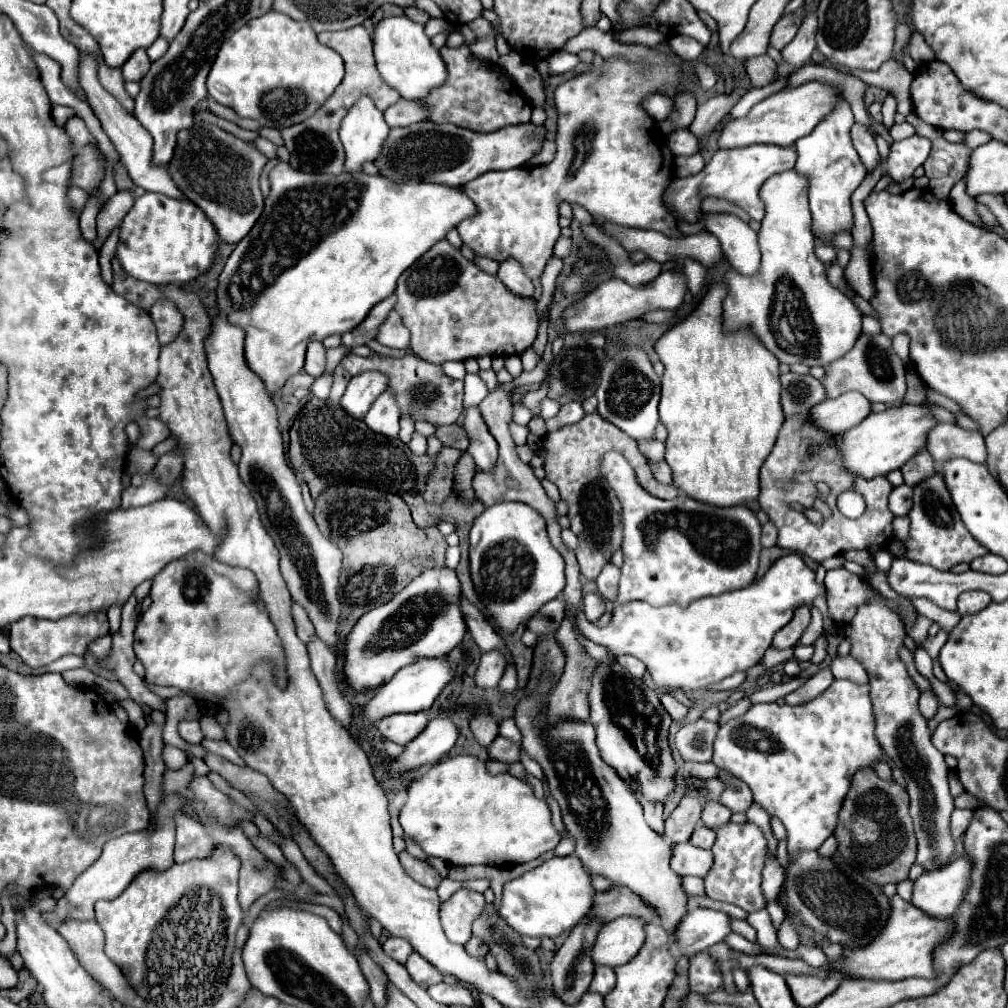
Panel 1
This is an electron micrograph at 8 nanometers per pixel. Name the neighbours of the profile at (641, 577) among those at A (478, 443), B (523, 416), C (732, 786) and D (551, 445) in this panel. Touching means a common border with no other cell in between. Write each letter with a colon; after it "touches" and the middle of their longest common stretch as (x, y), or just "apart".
A: apart
B: apart
C: apart
D: touches (636, 480)

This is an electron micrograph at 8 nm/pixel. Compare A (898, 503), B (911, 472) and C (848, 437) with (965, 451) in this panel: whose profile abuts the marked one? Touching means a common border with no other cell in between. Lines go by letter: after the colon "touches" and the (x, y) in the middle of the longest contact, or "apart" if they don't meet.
A: apart
B: touches (931, 457)
C: touches (926, 434)

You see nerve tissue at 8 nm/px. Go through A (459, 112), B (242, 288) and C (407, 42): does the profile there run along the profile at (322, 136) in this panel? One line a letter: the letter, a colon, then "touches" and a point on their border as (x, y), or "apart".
A: apart
B: touches (313, 172)
C: touches (379, 72)

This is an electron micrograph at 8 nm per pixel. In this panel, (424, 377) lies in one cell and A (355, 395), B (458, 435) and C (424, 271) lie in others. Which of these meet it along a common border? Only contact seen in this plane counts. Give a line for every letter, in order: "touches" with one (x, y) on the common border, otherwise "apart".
A: touches (379, 371)
B: touches (446, 424)
C: touches (425, 360)

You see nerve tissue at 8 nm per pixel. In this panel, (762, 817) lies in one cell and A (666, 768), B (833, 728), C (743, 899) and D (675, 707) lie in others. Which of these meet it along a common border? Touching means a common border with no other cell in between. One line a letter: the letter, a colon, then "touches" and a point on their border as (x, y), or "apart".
A: apart
B: touches (762, 808)
C: touches (763, 833)
D: apart

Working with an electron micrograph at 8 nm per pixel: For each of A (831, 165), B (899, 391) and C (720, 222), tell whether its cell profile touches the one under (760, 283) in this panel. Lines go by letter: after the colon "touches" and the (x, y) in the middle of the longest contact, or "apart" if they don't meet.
A: touches (808, 202)
B: touches (846, 353)
C: touches (760, 261)

